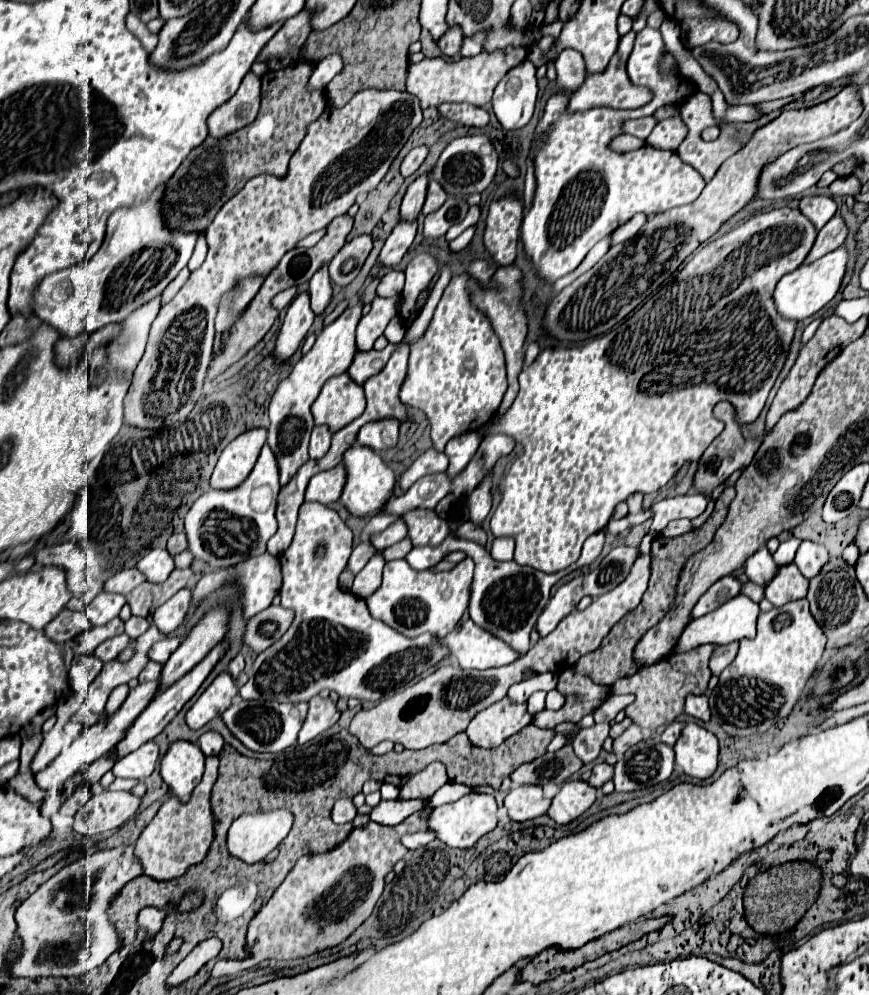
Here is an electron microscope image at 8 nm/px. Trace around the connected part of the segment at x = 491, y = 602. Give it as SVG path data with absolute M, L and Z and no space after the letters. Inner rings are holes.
M603 530L591 534L583 544L581 558L575 564L571 564L569 568L565 568L565 570L561 570L557 574L545 574L545 572L539 572L539 570L533 570L533 568L527 568L527 566L525 566L525 572L521 572L521 564L517 564L515 560L499 562L499 560L491 558L489 550L485 550L483 546L479 546L475 542L469 542L469 540L457 540L457 538L453 538L453 534L449 534L447 540L437 548L415 546L405 556L405 560L415 570L427 570L438 564L447 555L447 552L453 552L453 550L467 552L475 560L473 594L471 594L471 602L469 602L469 614L471 614L473 622L477 626L489 630L495 638L499 638L505 644L509 644L519 656L525 656L527 650L529 650L529 634L535 628L535 622L537 622L539 614L543 612L543 608L545 608L545 604L549 600L549 590L553 588L553 584L559 582L569 572L591 564L601 554L603 544L605 544L605 532Z

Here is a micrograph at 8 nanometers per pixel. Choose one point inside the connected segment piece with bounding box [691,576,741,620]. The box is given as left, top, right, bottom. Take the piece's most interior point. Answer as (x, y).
(725, 588)

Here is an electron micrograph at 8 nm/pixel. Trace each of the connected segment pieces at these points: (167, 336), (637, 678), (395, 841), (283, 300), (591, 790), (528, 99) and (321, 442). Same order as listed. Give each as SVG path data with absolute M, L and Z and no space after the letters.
M361 90L341 110L325 108L325 112L311 124L301 146L295 150L289 162L289 170L283 178L261 174L251 178L245 188L223 204L211 226L205 230L209 252L201 268L191 272L185 286L177 296L165 304L151 324L145 354L135 370L133 392L125 396L125 422L141 428L163 428L175 422L183 422L195 402L199 400L205 370L211 360L215 340L215 316L221 296L231 292L241 280L253 276L267 276L283 258L283 254L297 246L307 234L323 230L335 216L345 214L361 192L371 192L383 180L391 162L409 140L411 132L423 122L417 96L399 90Z
M703 644L697 646L689 652L679 652L679 654L669 654L657 664L639 670L637 674L629 678L621 678L611 686L613 694L635 694L635 702L627 706L627 716L633 718L635 724L647 730L655 730L659 726L665 726L673 722L677 716L683 714L685 708L685 698L687 694L705 694L709 688L711 680L711 670L709 670L709 658L713 654L715 646Z
M415 812L397 826L371 820L361 828L353 828L347 840L337 848L299 858L271 900L251 920L247 932L251 956L245 962L235 962L235 972L253 968L267 958L289 960L341 944L367 920L383 892L385 876L409 854L401 838L405 834L429 830L429 818L431 814L423 816L423 812Z
M287 288L287 290L283 290L283 292L279 292L275 298L273 298L273 308L277 308L277 310L283 310L291 300L293 300L293 296L295 296L295 292L297 292L297 288Z
M567 780L559 794L553 798L549 816L557 824L567 824L579 818L597 798L597 788L585 780Z
M525 60L517 68L511 68L495 88L493 110L501 126L507 130L523 128L533 116L535 98L535 64L531 60Z
M315 426L311 432L311 444L309 444L309 456L311 458L321 458L325 456L325 452L329 450L329 442L331 442L331 432L329 428L323 426Z

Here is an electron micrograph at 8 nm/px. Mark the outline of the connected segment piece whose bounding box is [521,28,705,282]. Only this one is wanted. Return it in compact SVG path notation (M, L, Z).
M643 28L641 32L637 32L633 52L631 52L631 56L627 60L627 74L629 74L629 80L635 86L645 86L645 88L649 88L653 92L653 100L649 104L637 108L637 110L593 108L589 112L569 114L569 112L565 112L565 106L569 102L567 94L559 92L559 94L555 94L555 96L551 96L547 100L545 114L543 114L541 122L537 124L535 134L549 132L549 138L535 152L537 192L535 192L533 206L525 214L523 226L521 226L523 252L529 258L535 274L541 280L555 282L561 276L565 276L571 270L575 270L581 264L581 260L585 258L585 254L601 238L605 238L609 232L617 230L621 224L631 220L637 212L645 212L645 214L665 212L669 208L675 208L675 206L681 206L681 204L689 204L689 202L693 202L701 194L701 190L705 186L703 176L691 164L685 164L677 156L677 152L657 150L657 148L651 148L651 146L643 146L643 148L639 148L635 152L625 152L625 154L617 154L617 152L609 150L609 140L615 138L617 134L621 134L621 124L627 118L651 116L661 104L669 104L669 102L681 104L691 94L691 88L689 88L685 78L667 78L667 76L661 76L657 72L657 62L661 60L663 52L665 52L665 46L663 46L663 38L661 38L659 30Z

